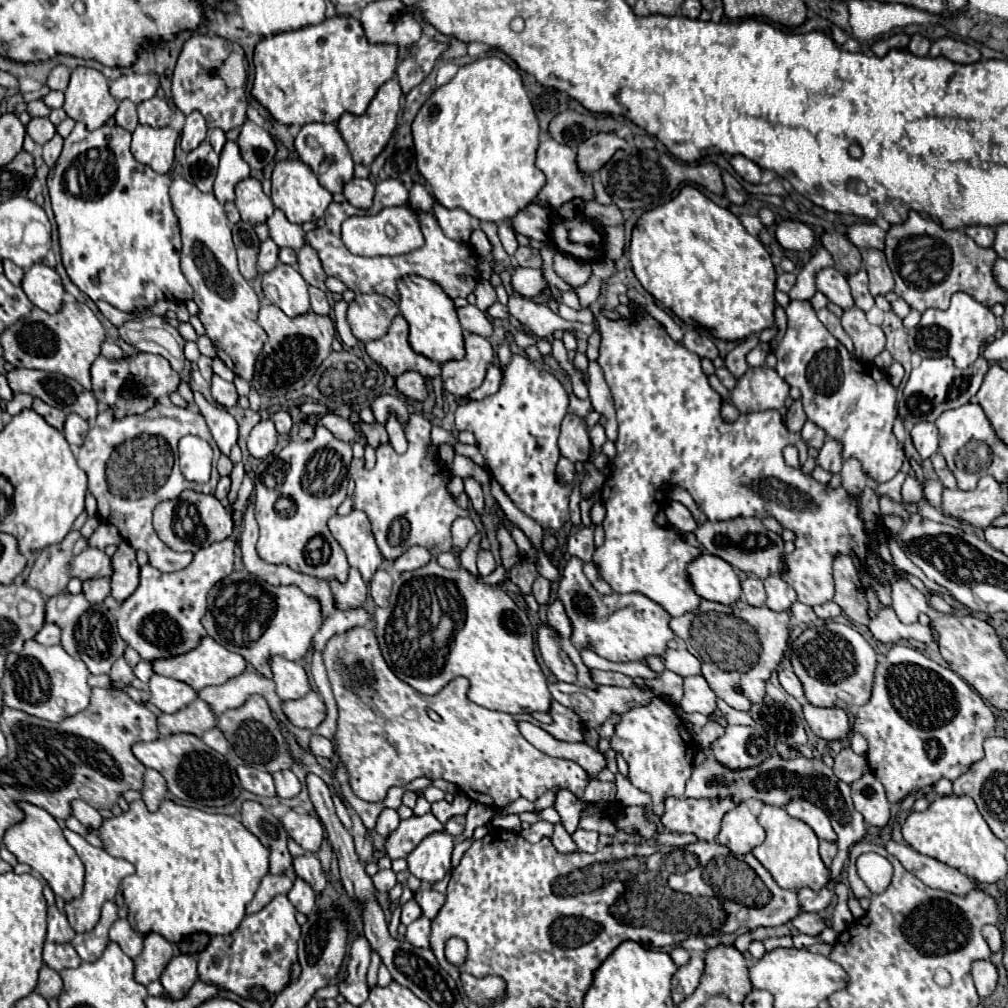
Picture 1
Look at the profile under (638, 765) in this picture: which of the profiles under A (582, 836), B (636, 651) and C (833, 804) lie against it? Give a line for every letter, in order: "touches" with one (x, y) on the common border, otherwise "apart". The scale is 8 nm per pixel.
A: apart
B: apart
C: touches (688, 777)

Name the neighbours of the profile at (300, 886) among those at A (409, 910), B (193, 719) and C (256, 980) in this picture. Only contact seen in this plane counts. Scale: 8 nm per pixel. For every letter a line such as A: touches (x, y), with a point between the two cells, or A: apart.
A: apart
B: apart
C: touches (290, 903)

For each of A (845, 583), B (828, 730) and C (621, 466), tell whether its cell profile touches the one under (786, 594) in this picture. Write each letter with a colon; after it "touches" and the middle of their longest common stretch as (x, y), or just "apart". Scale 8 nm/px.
A: apart
B: apart
C: touches (790, 586)

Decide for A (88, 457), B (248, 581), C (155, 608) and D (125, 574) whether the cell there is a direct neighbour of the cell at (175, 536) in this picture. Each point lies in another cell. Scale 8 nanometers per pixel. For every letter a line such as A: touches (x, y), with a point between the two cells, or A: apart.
A: touches (170, 499)
B: apart
C: touches (212, 543)
D: apart

